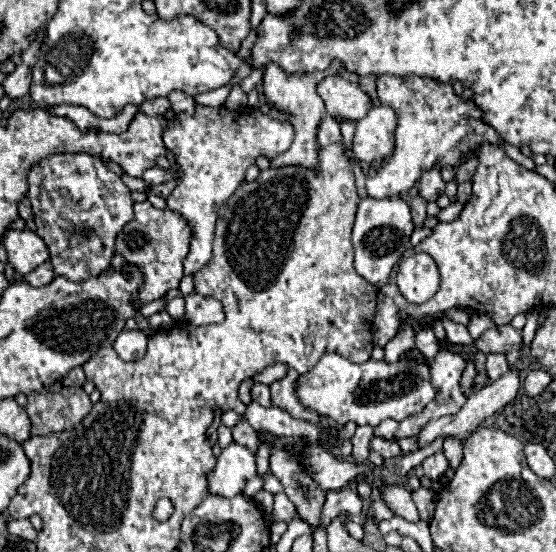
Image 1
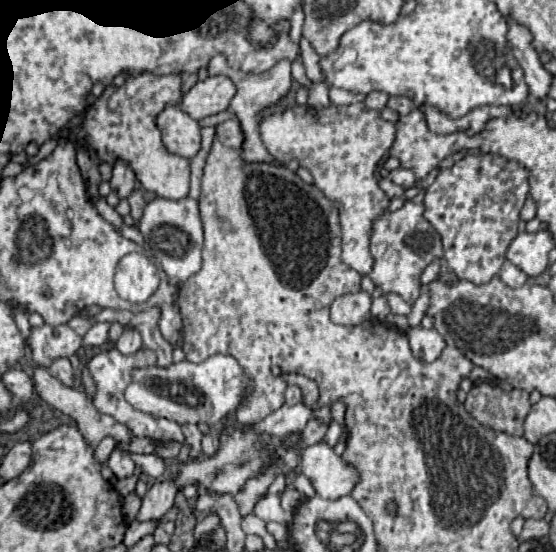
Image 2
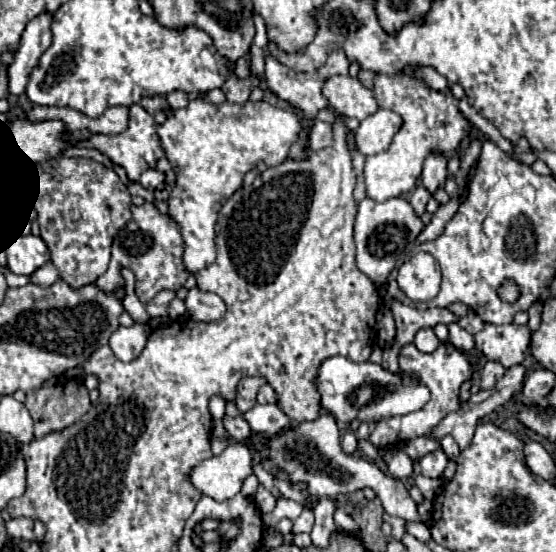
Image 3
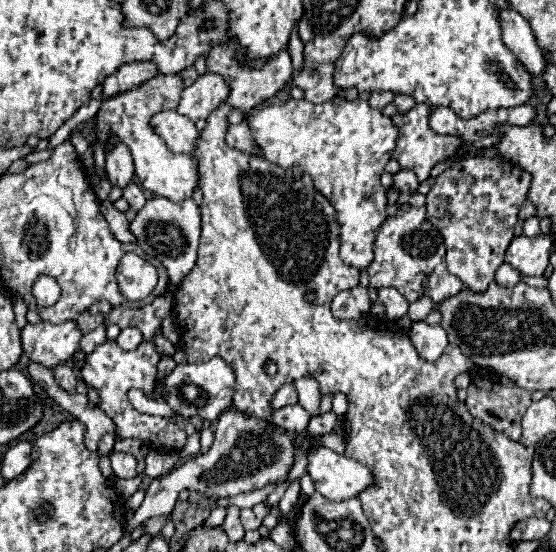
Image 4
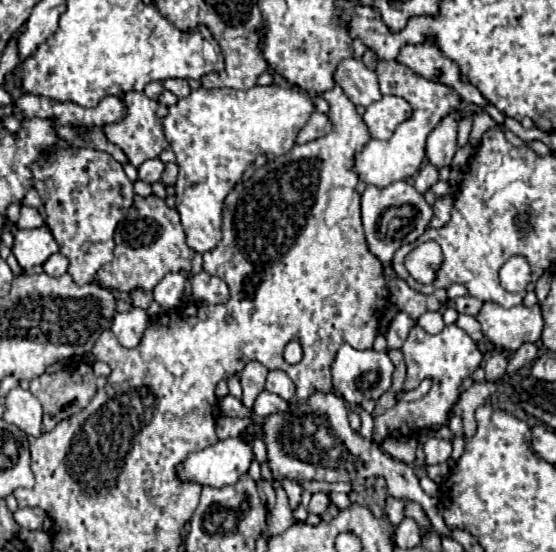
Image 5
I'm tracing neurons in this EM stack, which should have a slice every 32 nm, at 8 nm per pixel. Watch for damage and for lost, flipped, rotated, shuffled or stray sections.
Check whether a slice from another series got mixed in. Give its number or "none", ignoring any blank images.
none

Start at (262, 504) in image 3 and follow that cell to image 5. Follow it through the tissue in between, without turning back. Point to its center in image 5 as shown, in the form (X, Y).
(281, 517)

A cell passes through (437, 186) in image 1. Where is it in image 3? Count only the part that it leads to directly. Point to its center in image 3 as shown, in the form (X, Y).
(434, 172)

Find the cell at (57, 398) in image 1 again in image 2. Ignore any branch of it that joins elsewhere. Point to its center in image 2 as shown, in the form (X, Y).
(503, 411)

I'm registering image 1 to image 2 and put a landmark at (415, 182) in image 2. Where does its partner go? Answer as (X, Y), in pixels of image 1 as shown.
(140, 182)

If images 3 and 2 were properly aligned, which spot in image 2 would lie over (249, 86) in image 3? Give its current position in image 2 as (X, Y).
(306, 86)

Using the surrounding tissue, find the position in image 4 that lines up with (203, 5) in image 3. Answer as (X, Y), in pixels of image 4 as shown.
(352, 5)

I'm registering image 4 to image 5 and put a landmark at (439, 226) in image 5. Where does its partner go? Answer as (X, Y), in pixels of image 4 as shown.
(121, 241)

